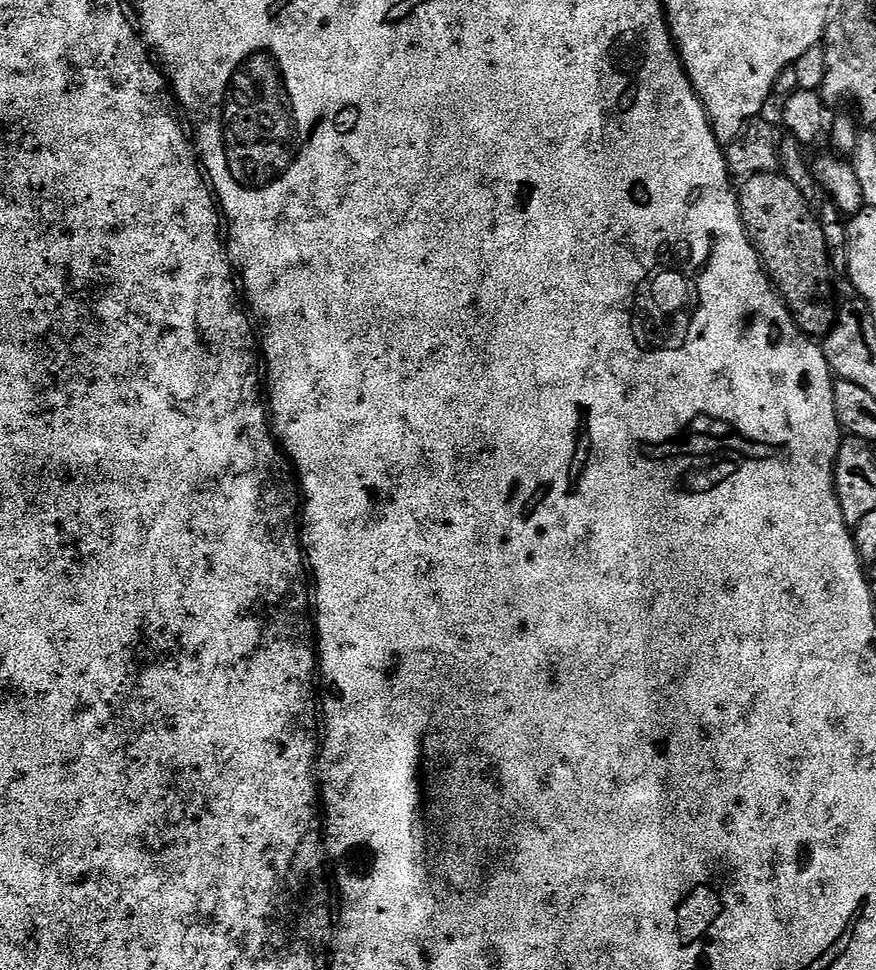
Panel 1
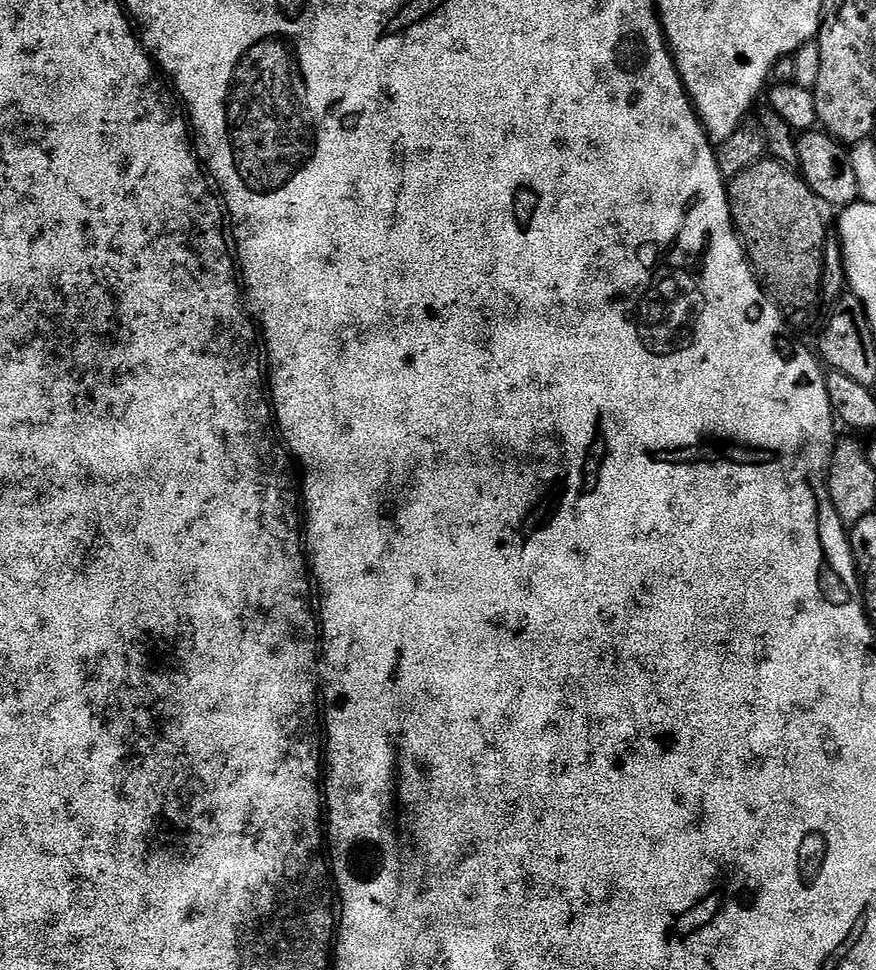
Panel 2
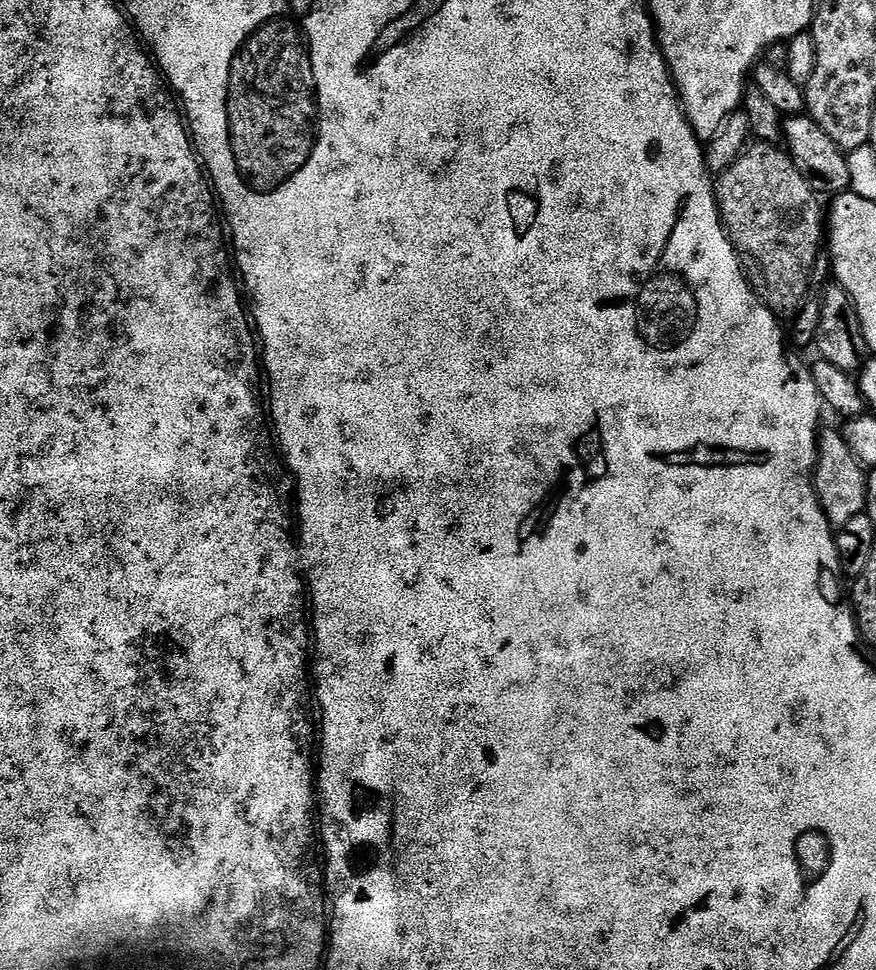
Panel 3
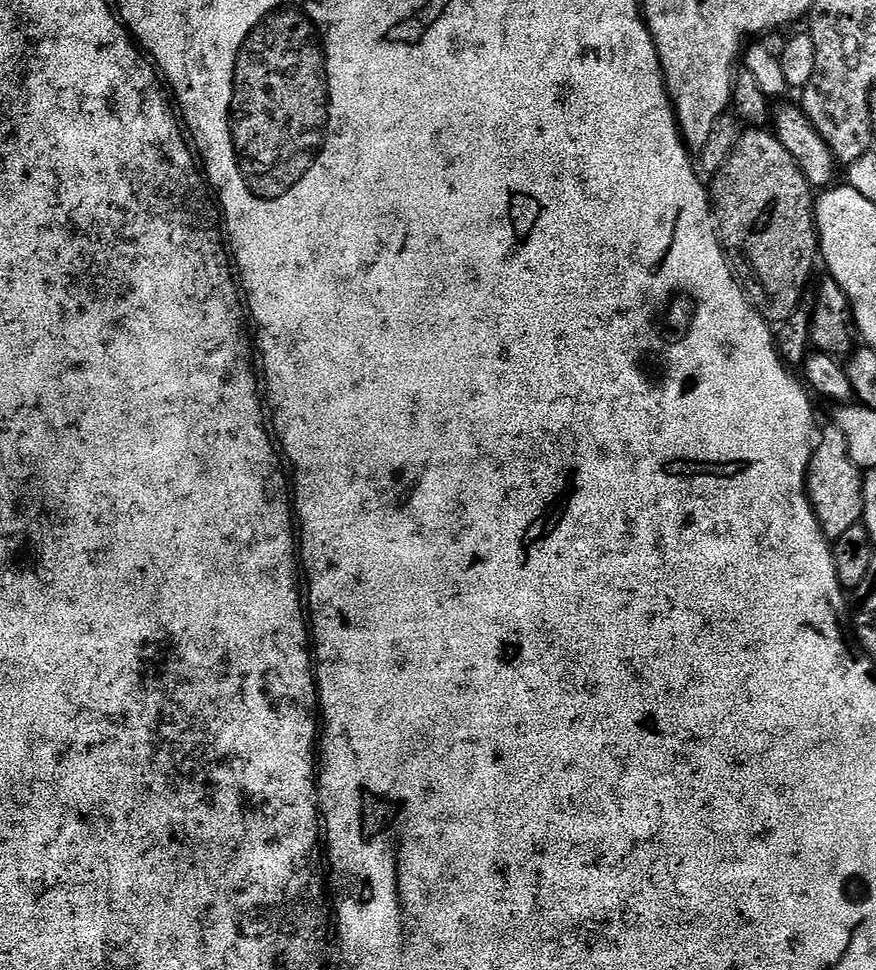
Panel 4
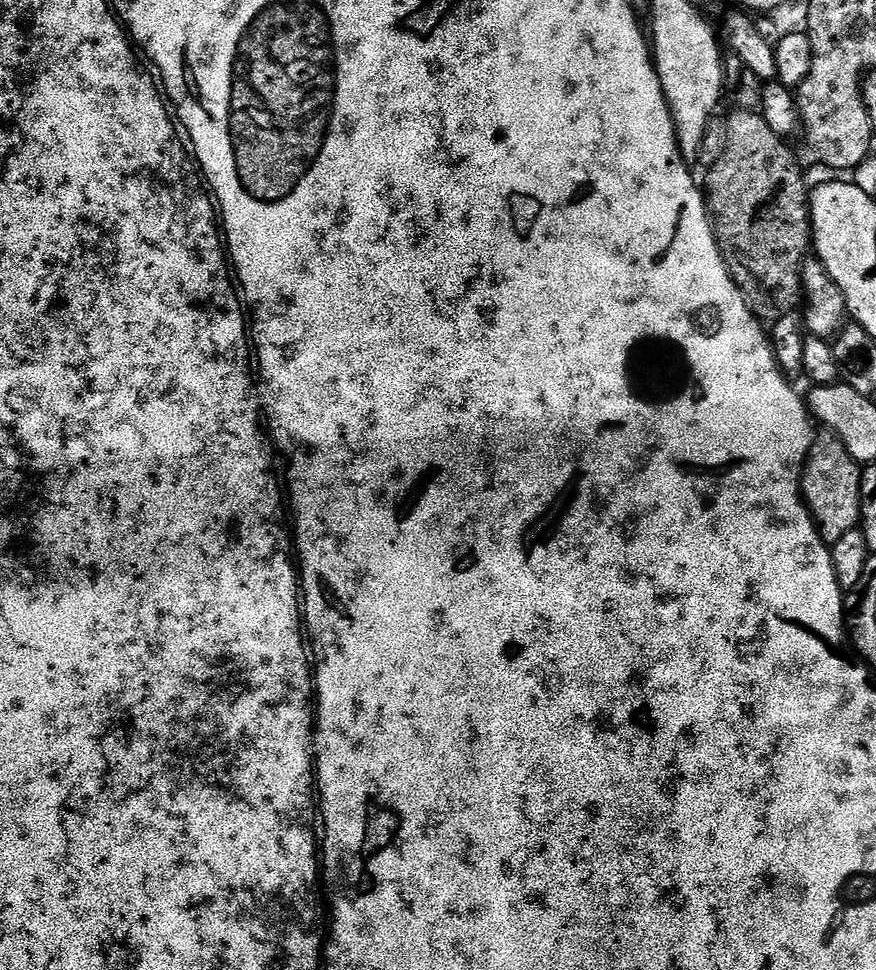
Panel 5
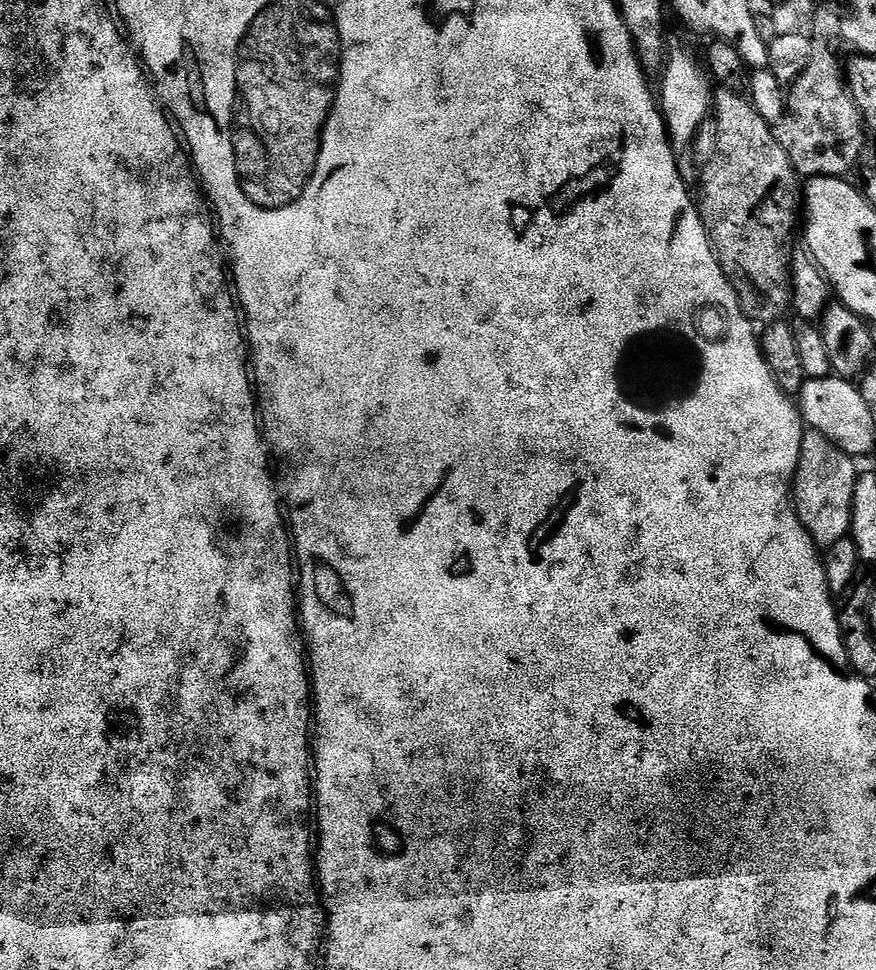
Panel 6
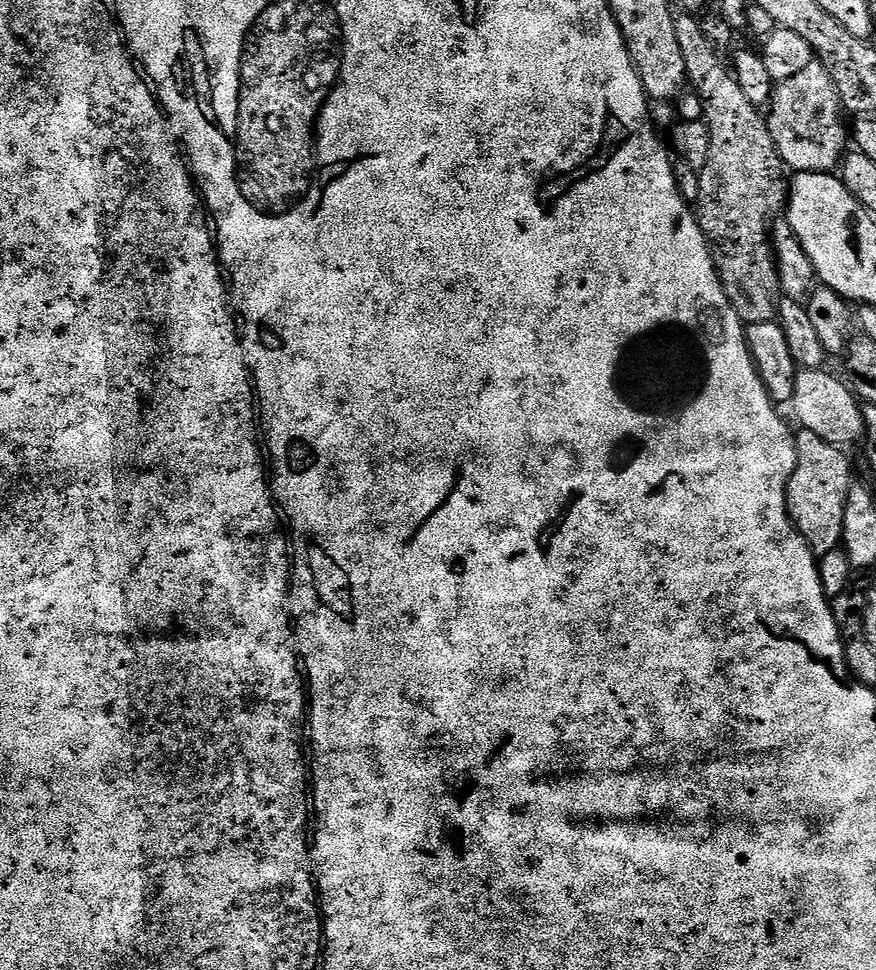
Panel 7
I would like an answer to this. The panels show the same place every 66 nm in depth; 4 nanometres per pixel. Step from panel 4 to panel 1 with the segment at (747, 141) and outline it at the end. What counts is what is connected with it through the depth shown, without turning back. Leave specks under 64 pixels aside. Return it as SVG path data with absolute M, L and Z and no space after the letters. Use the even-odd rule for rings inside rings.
M779 171L763 172L747 177L739 185L738 199L744 229L756 245L760 263L780 293L781 300L792 313L796 324L813 338L823 338L836 324L837 309L832 308L832 280L834 273L828 257L828 243L824 225L812 213L813 205L794 186L789 176Z

